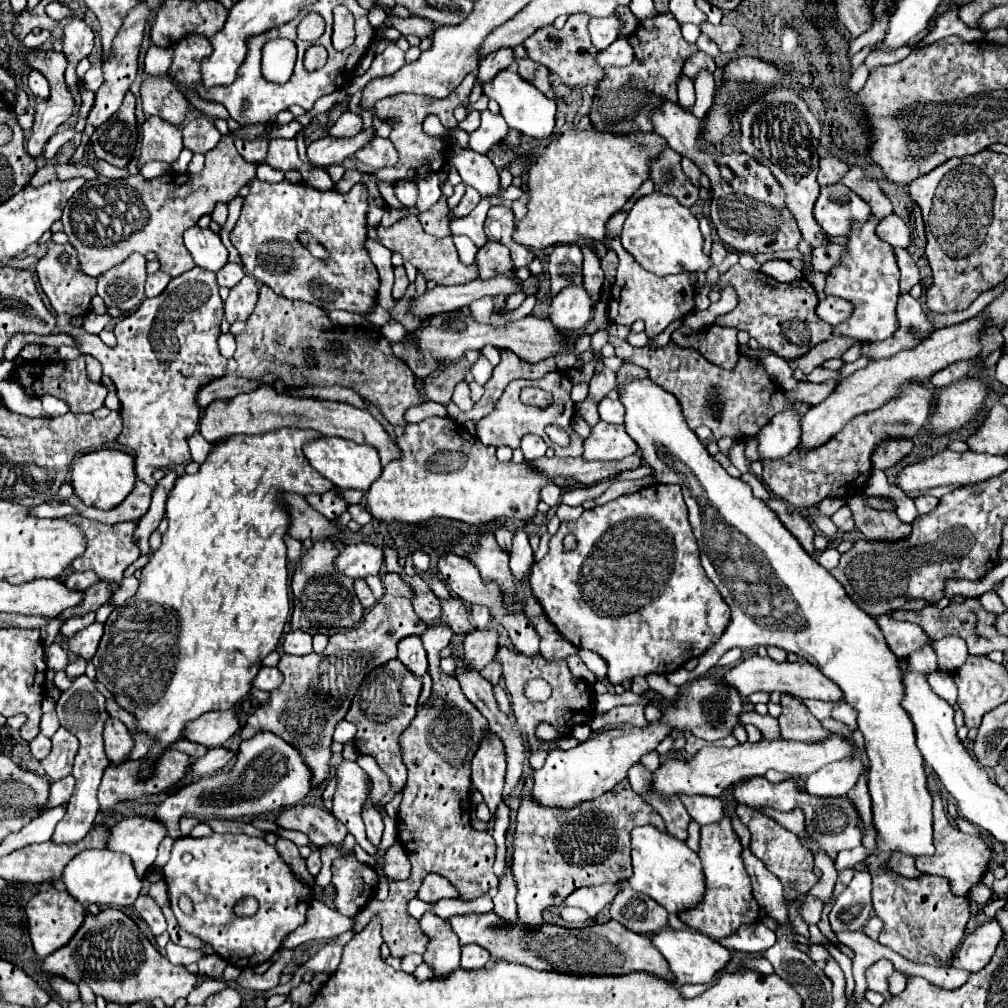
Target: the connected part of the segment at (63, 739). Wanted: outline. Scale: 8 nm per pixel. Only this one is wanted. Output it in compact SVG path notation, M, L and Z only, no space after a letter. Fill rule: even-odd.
M60 727L52 735L52 751L46 759L42 759L42 767L46 769L52 781L60 781L72 773L72 761L78 751L78 739L64 727Z

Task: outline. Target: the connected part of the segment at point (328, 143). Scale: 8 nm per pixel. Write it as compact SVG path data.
M374 127L362 129L360 133L356 133L354 137L348 137L348 139L326 135L326 137L318 139L318 141L314 141L308 147L306 155L308 155L308 161L312 165L320 165L320 167L336 165L336 163L342 163L346 157L354 155L364 145L368 145L372 141L372 137L376 137Z

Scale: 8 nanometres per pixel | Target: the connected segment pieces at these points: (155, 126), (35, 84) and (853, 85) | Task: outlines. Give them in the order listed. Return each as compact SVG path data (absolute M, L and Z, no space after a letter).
M148 117L142 125L142 153L140 153L140 167L148 161L164 161L174 163L184 149L182 145L182 131L160 117Z
M32 71L32 73L28 75L28 85L30 85L32 93L34 93L38 99L47 99L47 97L49 97L49 83L38 71Z
M863 63L852 74L852 77L848 83L850 91L858 93L865 85L869 76L869 71L866 65Z

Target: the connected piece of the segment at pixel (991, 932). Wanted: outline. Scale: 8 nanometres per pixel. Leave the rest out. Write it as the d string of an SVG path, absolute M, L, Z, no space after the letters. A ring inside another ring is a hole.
M996 919L986 921L970 935L966 935L964 943L956 949L952 957L952 967L966 969L970 973L980 971L996 951L998 941L1002 939L1002 929Z

